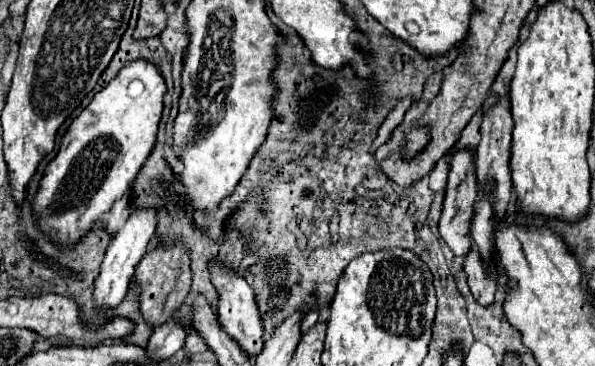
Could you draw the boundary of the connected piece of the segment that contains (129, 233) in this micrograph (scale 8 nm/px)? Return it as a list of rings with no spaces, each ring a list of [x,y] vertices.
[[[142,208],[142,210],[134,210],[126,224],[116,232],[112,244],[108,246],[108,252],[104,256],[102,268],[100,268],[100,276],[96,278],[96,288],[94,288],[94,302],[98,308],[112,308],[116,304],[122,302],[122,298],[128,292],[128,284],[130,278],[134,274],[136,264],[142,260],[144,252],[148,250],[150,238],[156,232],[156,210],[154,208]]]

